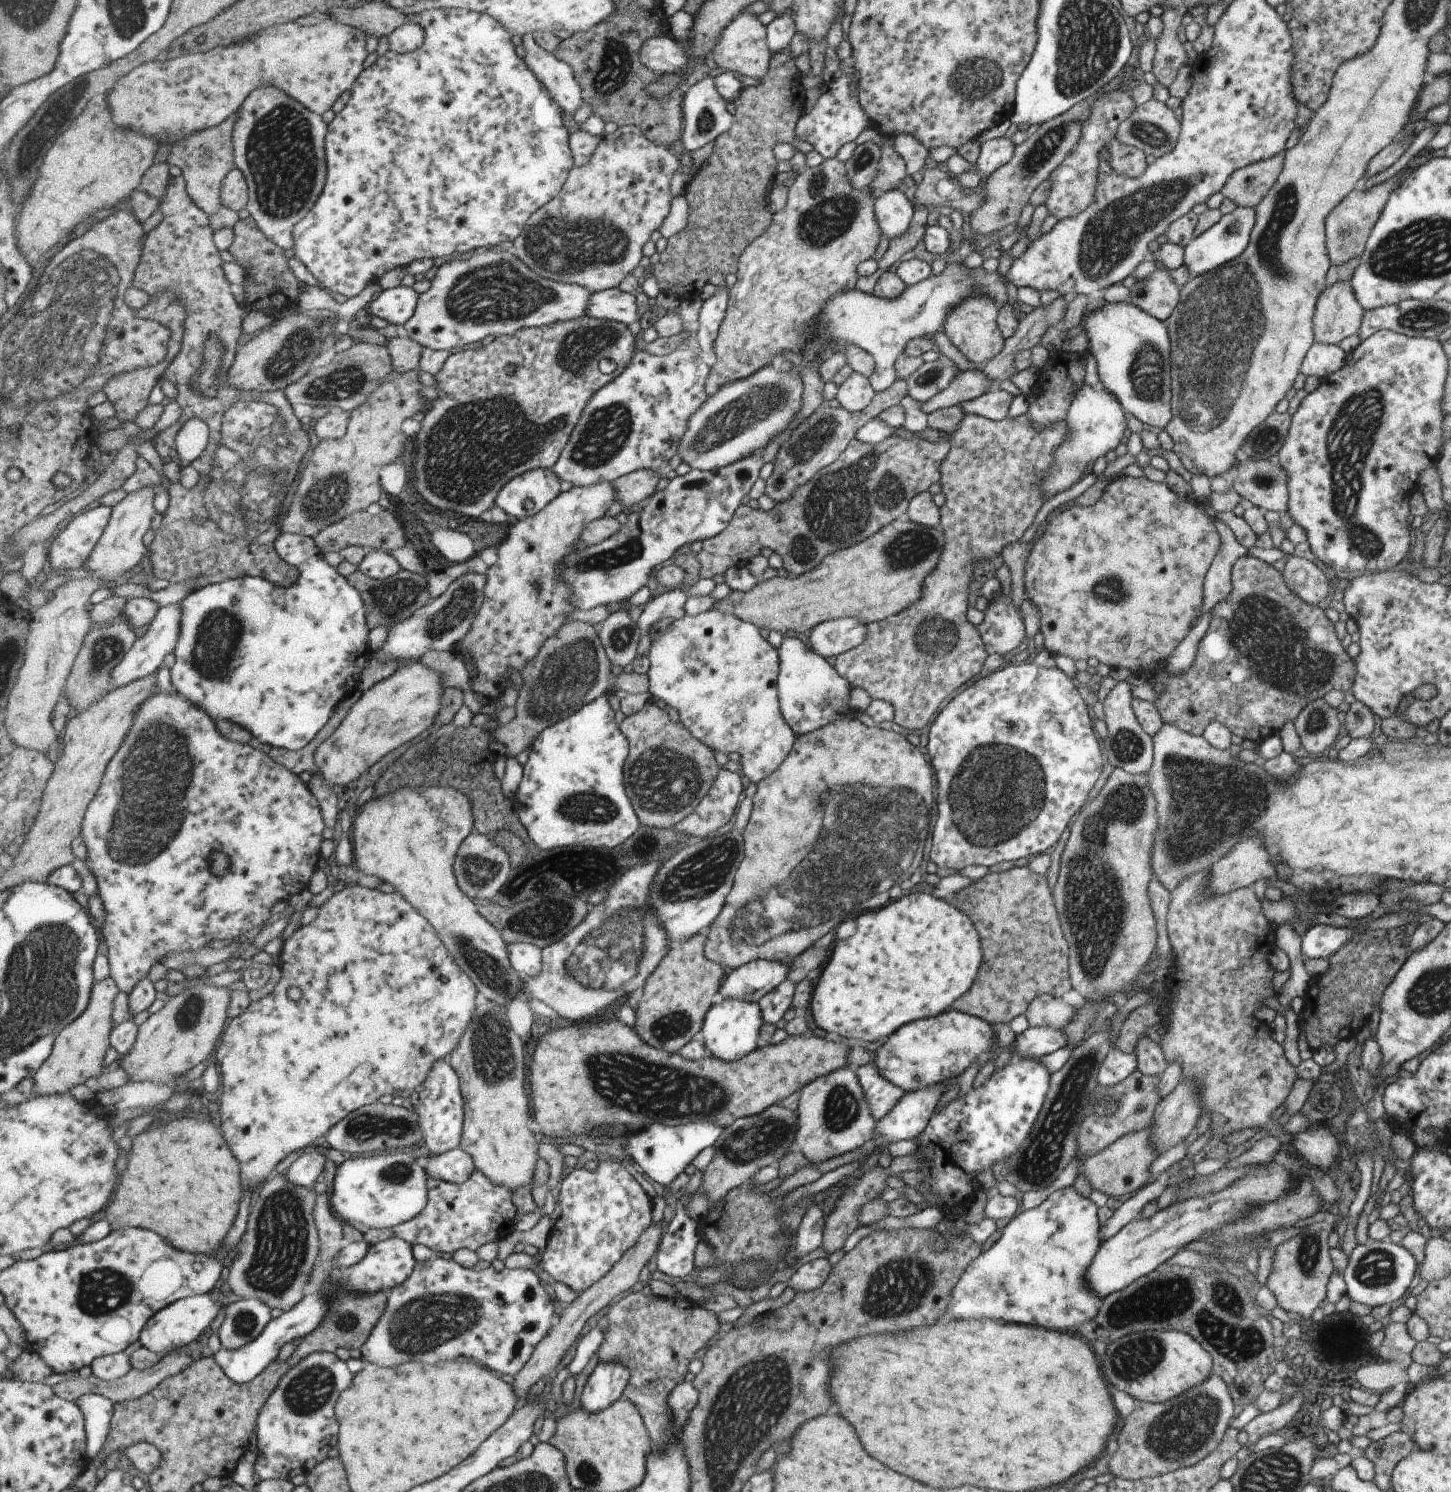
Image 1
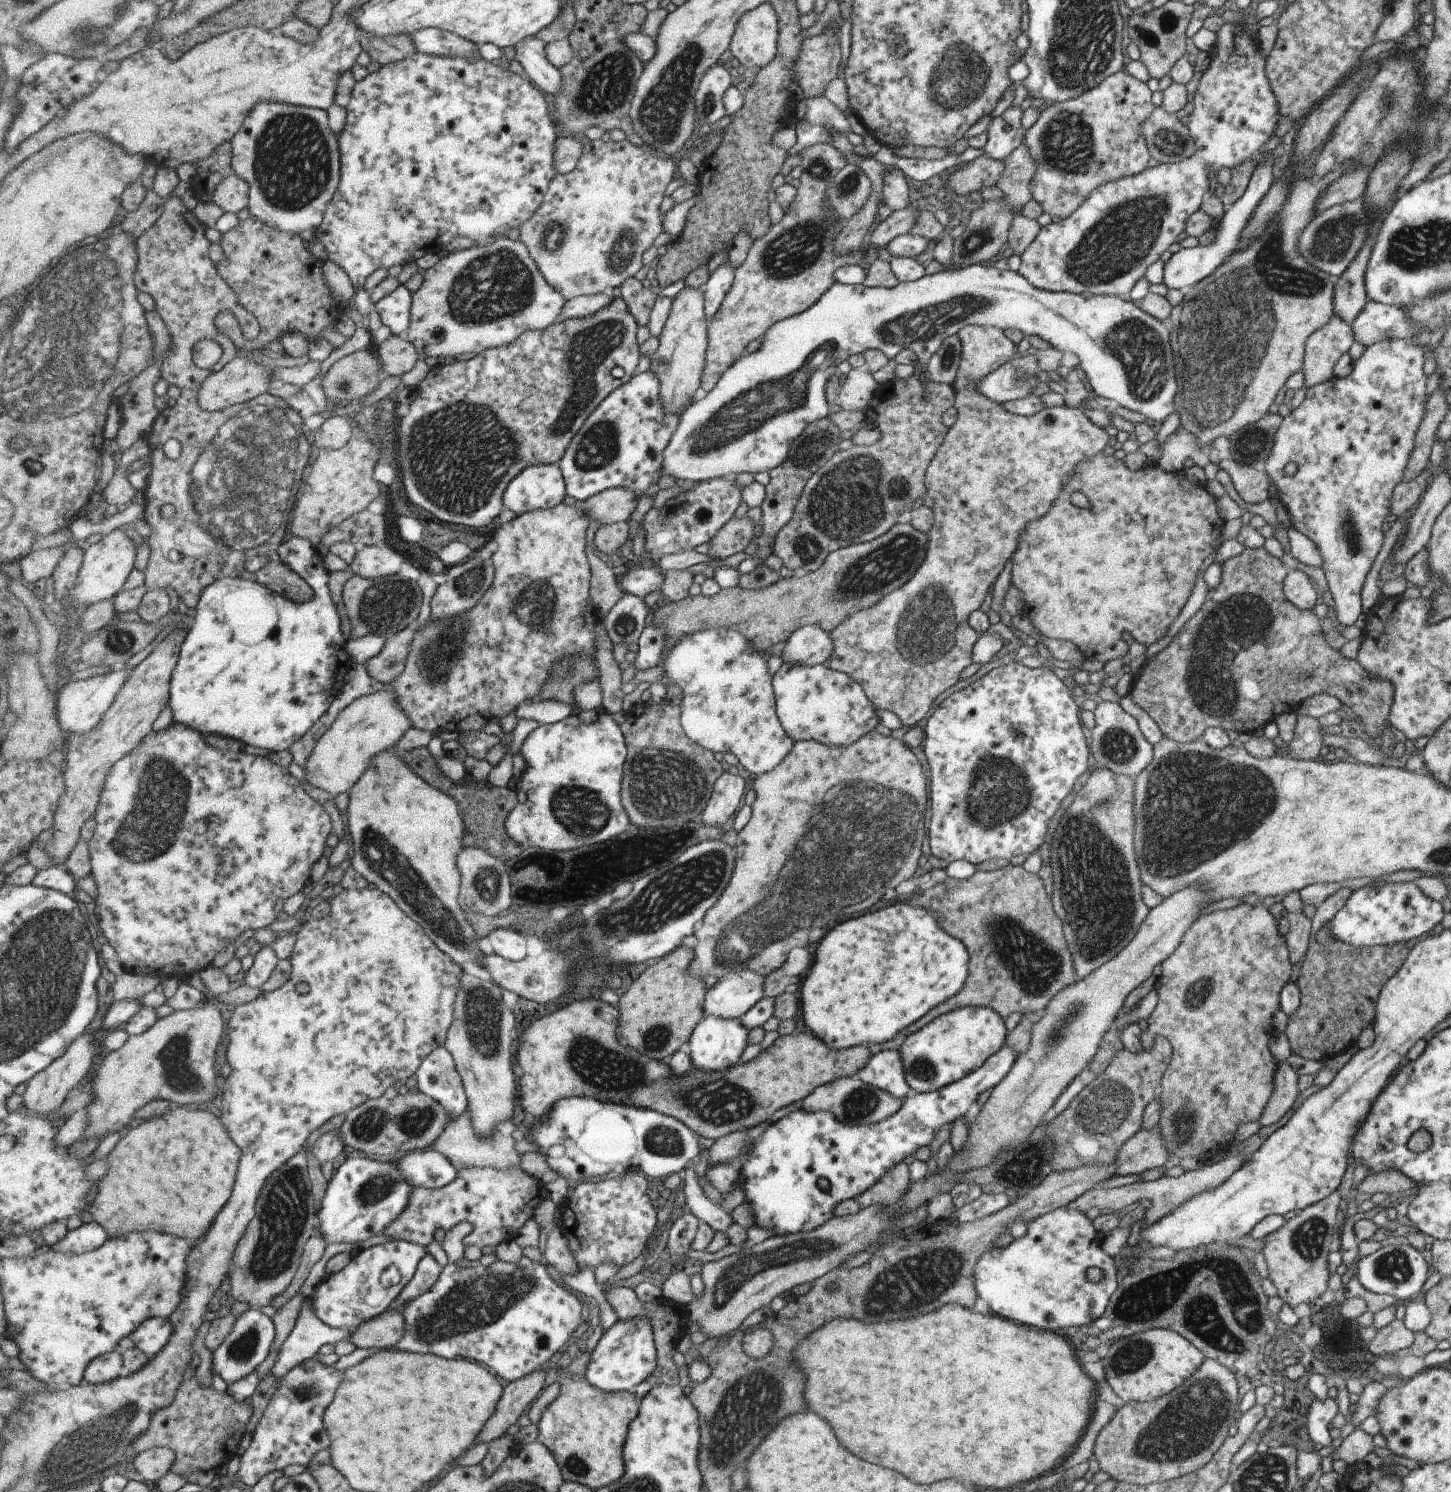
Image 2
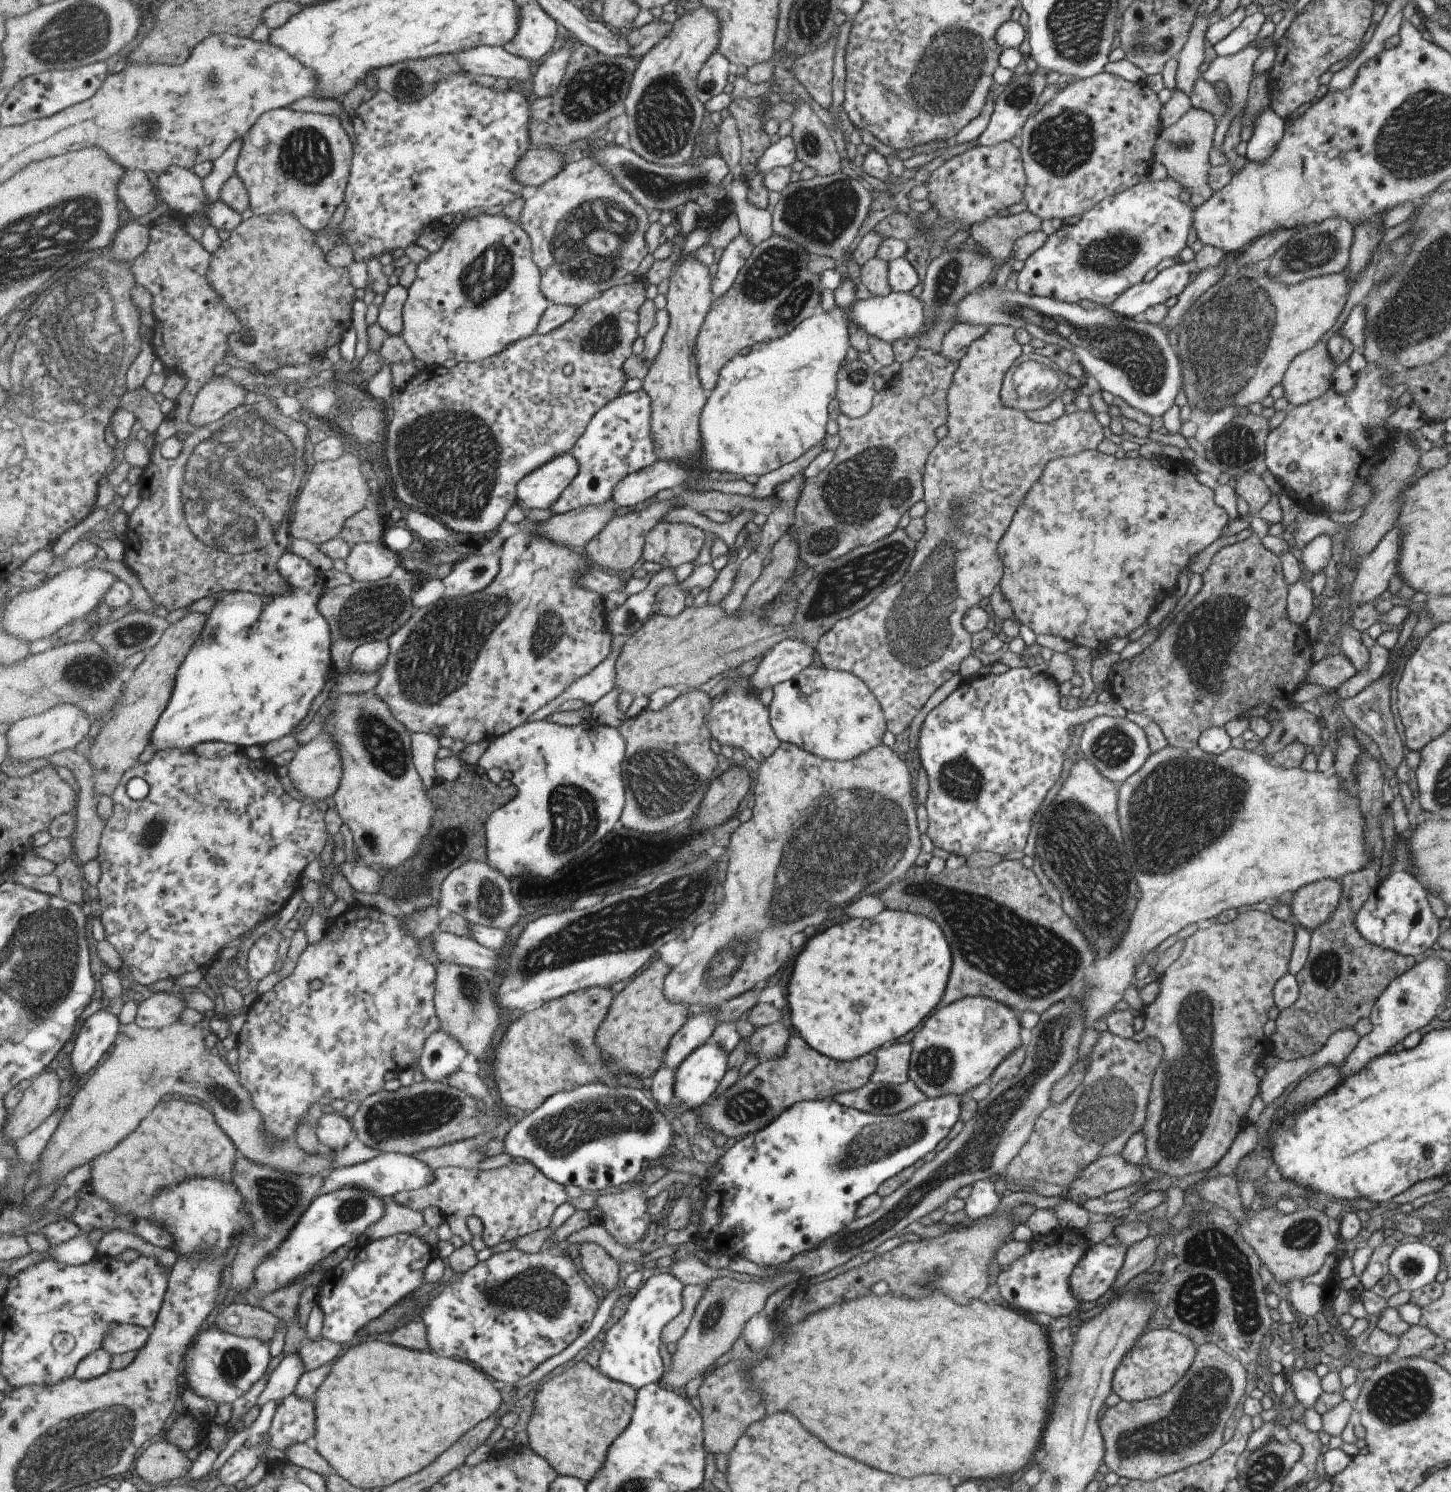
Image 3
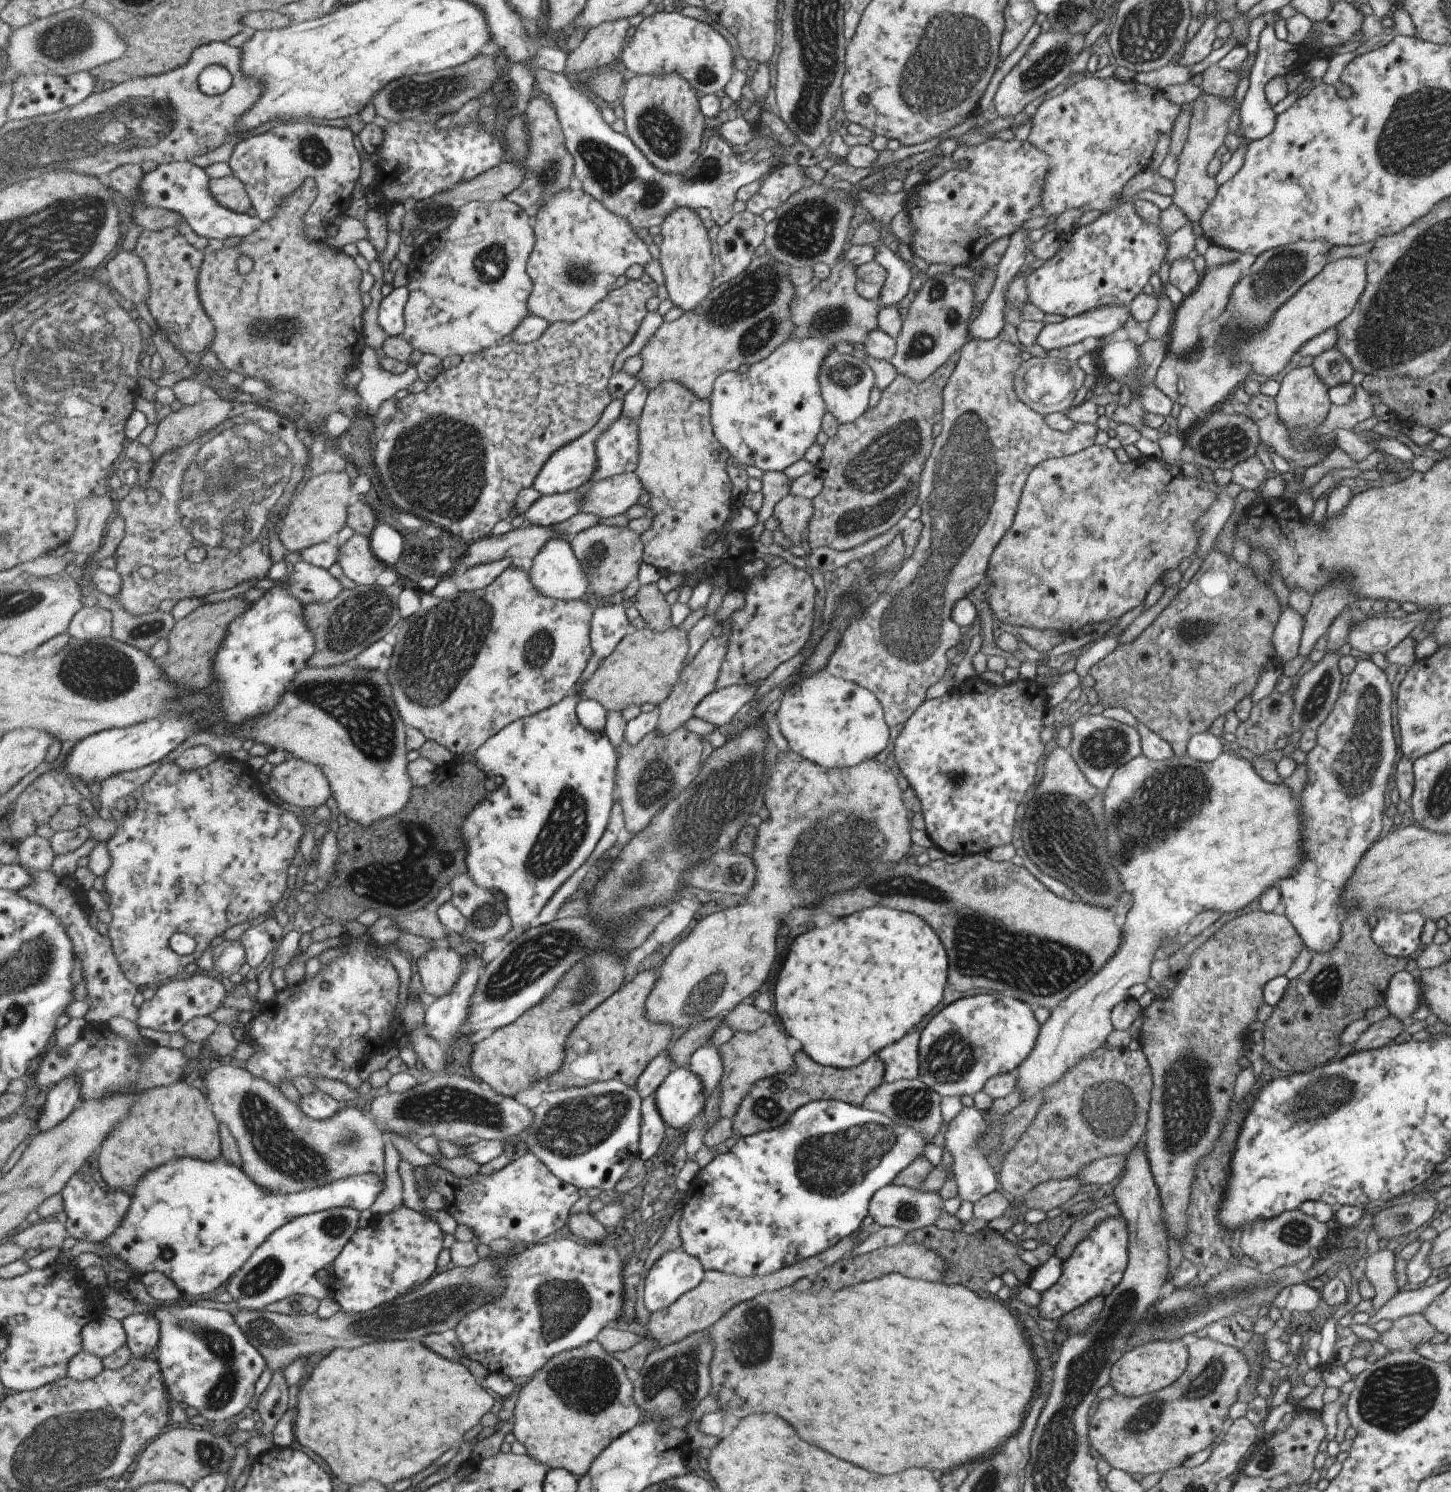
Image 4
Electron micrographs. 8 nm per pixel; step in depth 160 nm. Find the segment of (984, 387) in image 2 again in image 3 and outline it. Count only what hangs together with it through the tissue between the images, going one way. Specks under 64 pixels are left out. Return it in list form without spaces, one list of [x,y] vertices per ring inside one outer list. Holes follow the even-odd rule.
[[[1037,352],[1021,354],[1007,368],[1000,385],[999,398],[1001,403],[1008,408],[1023,412],[1037,410],[1037,408],[1049,406],[1058,395],[1061,395],[1067,389],[1065,387],[1057,390],[1058,385],[1063,386],[1066,384],[1069,386],[1073,383],[1067,373],[1055,369],[1049,360],[1045,359],[1042,355],[1038,355]]]

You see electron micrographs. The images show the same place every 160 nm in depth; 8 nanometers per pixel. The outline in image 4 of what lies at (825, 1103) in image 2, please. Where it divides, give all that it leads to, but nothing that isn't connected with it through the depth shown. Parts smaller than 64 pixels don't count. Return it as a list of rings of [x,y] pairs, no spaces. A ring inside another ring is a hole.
[[[901,1079],[892,1083],[881,1083],[863,1099],[860,1106],[884,1114],[893,1122],[917,1131],[922,1136],[922,1141],[929,1143],[935,1138],[935,1134],[941,1126],[939,1100],[940,1096],[928,1086],[925,1086],[921,1079]]]

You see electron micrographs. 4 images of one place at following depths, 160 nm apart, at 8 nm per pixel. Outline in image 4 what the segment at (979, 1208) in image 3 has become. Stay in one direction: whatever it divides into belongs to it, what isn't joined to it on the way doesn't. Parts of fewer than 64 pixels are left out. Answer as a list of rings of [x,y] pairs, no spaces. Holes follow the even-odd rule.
[[[962,1107],[949,1122],[943,1132],[943,1148],[951,1154],[953,1178],[956,1184],[956,1193],[960,1199],[974,1203],[982,1196],[993,1192],[997,1188],[997,1178],[991,1167],[984,1159],[978,1147],[978,1137],[981,1136],[984,1120],[980,1111],[974,1107]]]

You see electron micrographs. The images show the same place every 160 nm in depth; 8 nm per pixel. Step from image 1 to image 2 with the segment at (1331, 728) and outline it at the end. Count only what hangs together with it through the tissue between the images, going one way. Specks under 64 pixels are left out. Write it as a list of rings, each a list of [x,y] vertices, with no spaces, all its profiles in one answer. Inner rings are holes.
[[[1297,715],[1294,736],[1289,742],[1288,757],[1295,759],[1316,759],[1324,751],[1323,728],[1311,716]]]

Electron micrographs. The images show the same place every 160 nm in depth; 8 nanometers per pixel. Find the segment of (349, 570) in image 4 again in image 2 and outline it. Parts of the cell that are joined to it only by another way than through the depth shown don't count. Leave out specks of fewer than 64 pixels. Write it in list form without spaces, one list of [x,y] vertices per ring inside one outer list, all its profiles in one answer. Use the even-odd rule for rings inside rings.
[[[371,545],[358,552],[349,567],[354,575],[367,579],[385,579],[401,574],[405,560],[389,546]]]

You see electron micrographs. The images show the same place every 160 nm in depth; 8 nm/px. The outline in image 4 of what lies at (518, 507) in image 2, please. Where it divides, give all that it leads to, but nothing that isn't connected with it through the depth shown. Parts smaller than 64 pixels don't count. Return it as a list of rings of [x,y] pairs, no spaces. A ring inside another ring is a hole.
[[[624,398],[614,399],[612,403],[609,404],[604,415],[601,416],[601,420],[599,420],[597,426],[593,426],[585,436],[581,436],[581,438],[578,438],[575,442],[567,444],[565,448],[561,448],[561,450],[548,461],[548,464],[545,464],[543,470],[541,470],[541,473],[535,480],[535,484],[533,484],[533,490],[537,490],[543,497],[545,495],[572,492],[587,484],[587,482],[595,476],[595,472],[597,472],[597,450],[595,450],[595,442],[601,438],[601,434],[605,434],[607,428],[611,428],[611,426],[619,420],[619,416],[623,413],[624,404]]]

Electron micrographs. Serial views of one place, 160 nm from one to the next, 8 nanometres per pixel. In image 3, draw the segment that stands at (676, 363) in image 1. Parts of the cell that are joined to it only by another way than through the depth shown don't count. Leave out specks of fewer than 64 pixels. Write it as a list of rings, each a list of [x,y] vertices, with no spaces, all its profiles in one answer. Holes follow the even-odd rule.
[[[642,388],[629,394],[622,393],[601,408],[601,411],[593,416],[585,435],[577,440],[571,456],[577,458],[580,472],[568,491],[550,508],[556,514],[564,514],[588,504],[607,502],[612,499],[621,480],[655,464],[658,459],[653,440],[652,401],[647,390]]]

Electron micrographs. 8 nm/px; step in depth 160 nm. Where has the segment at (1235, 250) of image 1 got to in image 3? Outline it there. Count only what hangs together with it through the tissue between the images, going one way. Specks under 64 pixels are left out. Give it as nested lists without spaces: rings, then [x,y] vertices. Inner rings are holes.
[[[1270,106],[1263,108],[1253,120],[1253,133],[1246,143],[1245,159],[1251,162],[1267,160],[1283,138],[1284,122],[1273,114]],[[1192,261],[1175,262],[1157,272],[1153,280],[1133,284],[1128,290],[1107,308],[1123,318],[1142,317],[1149,306],[1164,303],[1171,297],[1177,297],[1189,282],[1190,274],[1193,273],[1194,264]]]

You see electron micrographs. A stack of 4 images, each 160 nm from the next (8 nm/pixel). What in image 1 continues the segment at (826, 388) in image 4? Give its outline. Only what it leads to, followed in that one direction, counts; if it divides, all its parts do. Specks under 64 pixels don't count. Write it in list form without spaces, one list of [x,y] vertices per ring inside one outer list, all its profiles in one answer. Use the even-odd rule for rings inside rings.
[[[854,372],[838,386],[834,398],[837,399],[840,408],[844,411],[857,413],[871,403],[875,394],[868,380]]]

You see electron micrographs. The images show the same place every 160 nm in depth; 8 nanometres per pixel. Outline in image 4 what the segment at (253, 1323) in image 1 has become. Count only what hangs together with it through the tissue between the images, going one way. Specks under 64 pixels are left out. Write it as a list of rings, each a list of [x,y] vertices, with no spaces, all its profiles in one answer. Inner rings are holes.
[[[191,1303],[181,1308],[159,1308],[154,1312],[161,1324],[157,1358],[171,1399],[195,1408],[203,1418],[209,1422],[213,1421],[217,1426],[223,1426],[226,1420],[236,1418],[247,1406],[254,1406],[255,1384],[259,1376],[265,1372],[267,1363],[263,1353],[249,1340],[235,1315],[212,1308],[207,1303]]]

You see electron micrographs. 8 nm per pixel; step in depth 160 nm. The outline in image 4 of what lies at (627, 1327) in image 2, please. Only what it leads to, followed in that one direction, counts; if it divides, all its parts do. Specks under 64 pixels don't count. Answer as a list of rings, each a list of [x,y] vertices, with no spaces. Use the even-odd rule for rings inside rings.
[[[682,1247],[667,1251],[654,1262],[645,1278],[647,1310],[663,1310],[680,1300],[680,1296],[701,1284],[706,1272],[704,1264]]]

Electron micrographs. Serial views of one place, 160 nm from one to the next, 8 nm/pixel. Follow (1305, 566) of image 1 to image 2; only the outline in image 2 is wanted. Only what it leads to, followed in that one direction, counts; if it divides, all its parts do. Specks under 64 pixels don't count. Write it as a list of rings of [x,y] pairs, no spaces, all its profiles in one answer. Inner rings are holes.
[[[1287,570],[1282,583],[1282,594],[1293,606],[1308,610],[1321,599],[1318,590],[1308,577],[1300,570]]]

